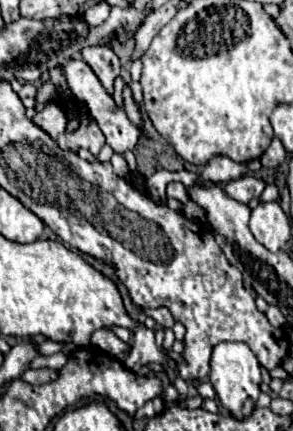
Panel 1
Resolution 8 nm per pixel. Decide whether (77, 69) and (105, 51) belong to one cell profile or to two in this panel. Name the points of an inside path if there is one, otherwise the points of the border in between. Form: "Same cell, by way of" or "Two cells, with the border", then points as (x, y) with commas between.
Two cells, with the border (79, 56), (87, 62), (105, 87), (105, 90), (112, 95)

